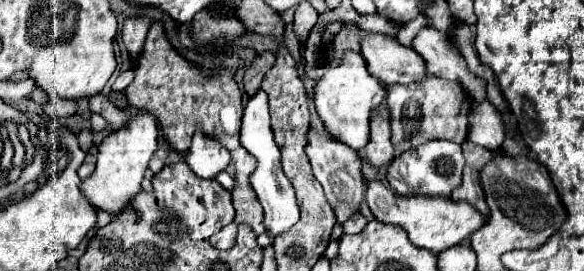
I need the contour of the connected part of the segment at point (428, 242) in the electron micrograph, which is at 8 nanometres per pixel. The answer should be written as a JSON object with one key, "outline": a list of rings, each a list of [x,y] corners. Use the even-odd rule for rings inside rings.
{"outline":[[[381,181],[367,183],[365,201],[377,221],[403,227],[411,243],[415,243],[417,247],[429,249],[433,253],[441,253],[443,249],[449,249],[461,243],[475,229],[485,225],[485,219],[481,217],[481,213],[473,209],[469,203],[455,203],[449,197],[403,197],[387,189]]]}

